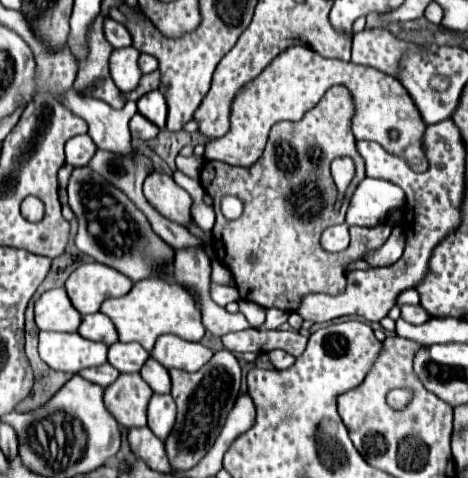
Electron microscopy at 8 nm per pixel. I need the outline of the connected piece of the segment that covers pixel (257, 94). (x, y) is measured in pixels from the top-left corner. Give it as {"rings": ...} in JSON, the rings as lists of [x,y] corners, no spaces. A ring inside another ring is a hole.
{"rings":[[[294,46],[286,50],[286,54],[274,58],[274,62],[262,72],[262,76],[258,76],[242,90],[242,94],[238,94],[232,106],[230,132],[222,138],[208,142],[204,158],[222,160],[226,164],[236,166],[252,166],[262,156],[270,128],[276,122],[298,122],[306,114],[306,86],[334,84],[342,84],[354,94],[356,114],[352,118],[352,132],[358,140],[374,140],[382,144],[388,152],[404,156],[416,172],[428,170],[428,158],[422,148],[426,124],[422,122],[422,116],[414,106],[414,100],[410,98],[410,94],[406,94],[406,88],[394,76],[388,76],[376,68],[322,58],[320,54],[314,54],[314,50],[308,50],[304,46]],[[392,130],[398,132],[398,138],[390,136]]]}

